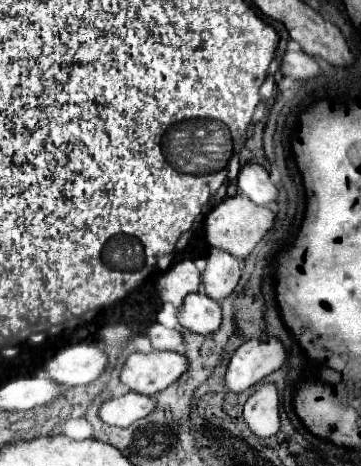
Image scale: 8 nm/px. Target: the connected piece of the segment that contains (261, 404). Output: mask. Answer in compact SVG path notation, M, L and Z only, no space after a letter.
M265 383L245 403L245 423L259 437L271 437L279 431L279 391L275 383Z

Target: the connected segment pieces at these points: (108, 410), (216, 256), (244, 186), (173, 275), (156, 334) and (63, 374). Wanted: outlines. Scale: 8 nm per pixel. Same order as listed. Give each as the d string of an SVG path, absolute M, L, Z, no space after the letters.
M129 391L121 397L113 397L101 405L99 415L105 423L117 427L129 427L133 421L147 417L155 411L155 399L149 395L139 395L137 391Z
M211 249L207 255L207 269L203 273L203 289L205 293L215 299L223 301L229 297L241 279L241 263L227 251Z
M247 163L241 169L239 189L243 191L243 195L247 195L257 205L275 203L279 197L279 189L271 183L269 173L257 163Z
M191 259L175 263L169 271L159 272L155 277L157 295L175 307L183 305L183 299L201 289L201 273Z
M159 323L151 325L145 335L151 339L155 349L165 349L165 351L181 351L183 347L183 335L177 329L163 327Z
M71 345L61 349L51 361L45 363L47 371L57 383L65 387L87 385L101 377L107 369L109 357L97 345Z

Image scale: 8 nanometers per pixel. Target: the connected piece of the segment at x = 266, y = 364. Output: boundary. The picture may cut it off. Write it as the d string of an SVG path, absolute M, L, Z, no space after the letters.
M277 337L249 339L231 357L225 387L229 391L241 393L265 379L269 373L281 369L287 363L287 359L289 353Z

